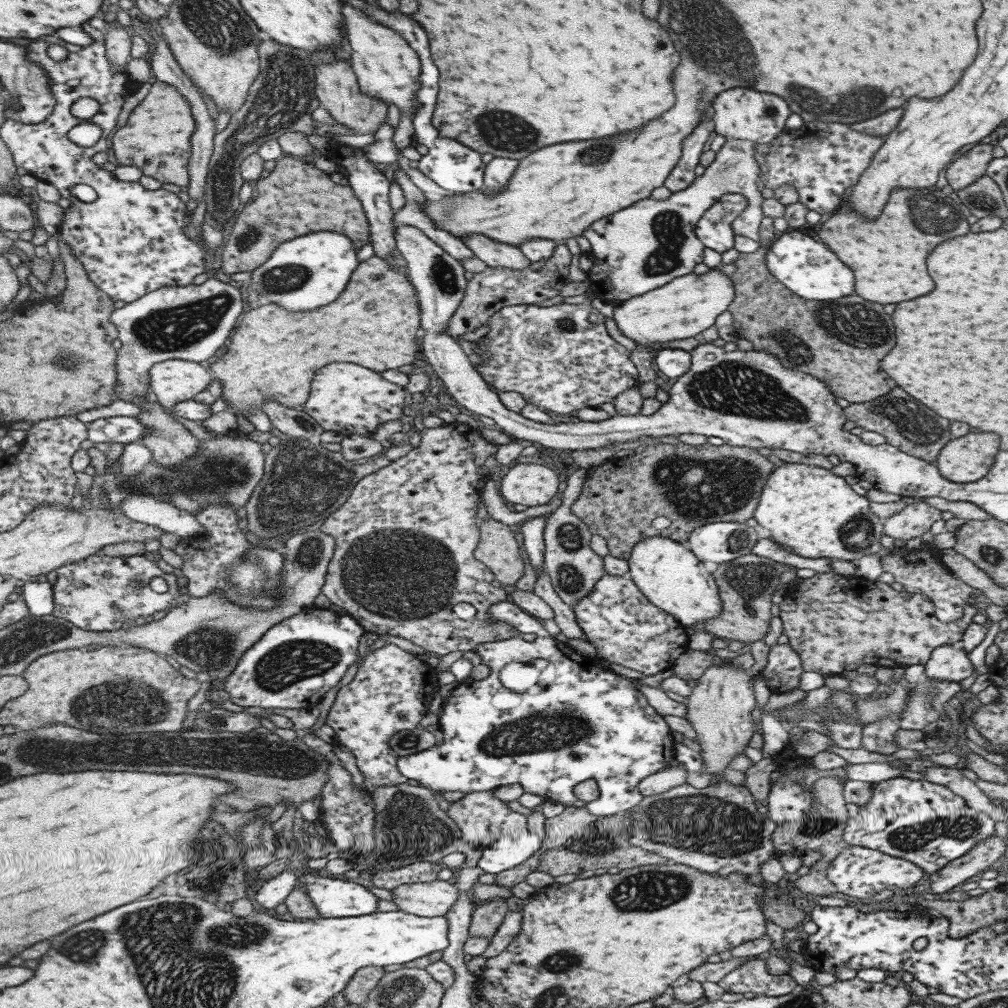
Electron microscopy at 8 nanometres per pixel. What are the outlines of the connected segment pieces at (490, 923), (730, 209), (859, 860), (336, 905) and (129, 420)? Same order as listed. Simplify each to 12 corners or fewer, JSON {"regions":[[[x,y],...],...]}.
{"regions":[[[513,902],[478,903],[468,936],[492,936]],[[725,194],[694,225],[697,239],[720,254],[733,246],[732,220],[742,194]],[[857,845],[826,866],[835,892],[868,902],[914,887],[921,869]],[[305,873],[319,916],[376,911],[377,898],[346,878]],[[129,416],[95,419],[88,428],[93,443],[127,445],[148,433]]]}

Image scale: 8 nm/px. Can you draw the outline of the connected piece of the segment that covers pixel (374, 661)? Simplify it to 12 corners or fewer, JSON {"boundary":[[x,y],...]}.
{"boundary":[[391,643],[340,687],[326,724],[363,790],[404,784],[387,741],[416,729],[437,671]]}

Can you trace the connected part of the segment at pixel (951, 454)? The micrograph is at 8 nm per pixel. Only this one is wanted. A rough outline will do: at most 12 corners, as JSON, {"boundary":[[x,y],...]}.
{"boundary":[[983,432],[951,438],[933,464],[954,483],[979,480],[999,438]]}

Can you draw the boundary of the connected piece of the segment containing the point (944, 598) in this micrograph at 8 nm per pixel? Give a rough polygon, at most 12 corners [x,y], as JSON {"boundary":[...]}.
{"boundary":[[921,543],[880,558],[908,593],[930,597],[955,622],[976,591],[952,575],[940,550]]}

